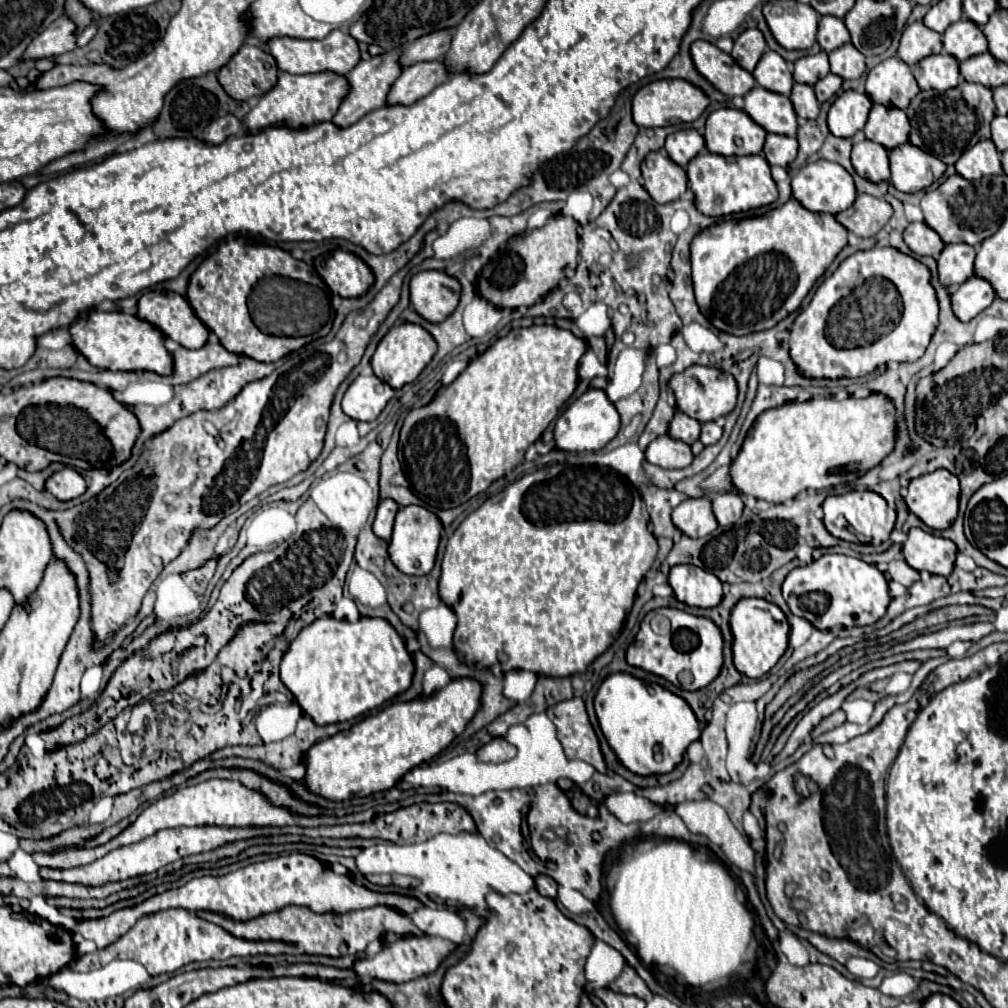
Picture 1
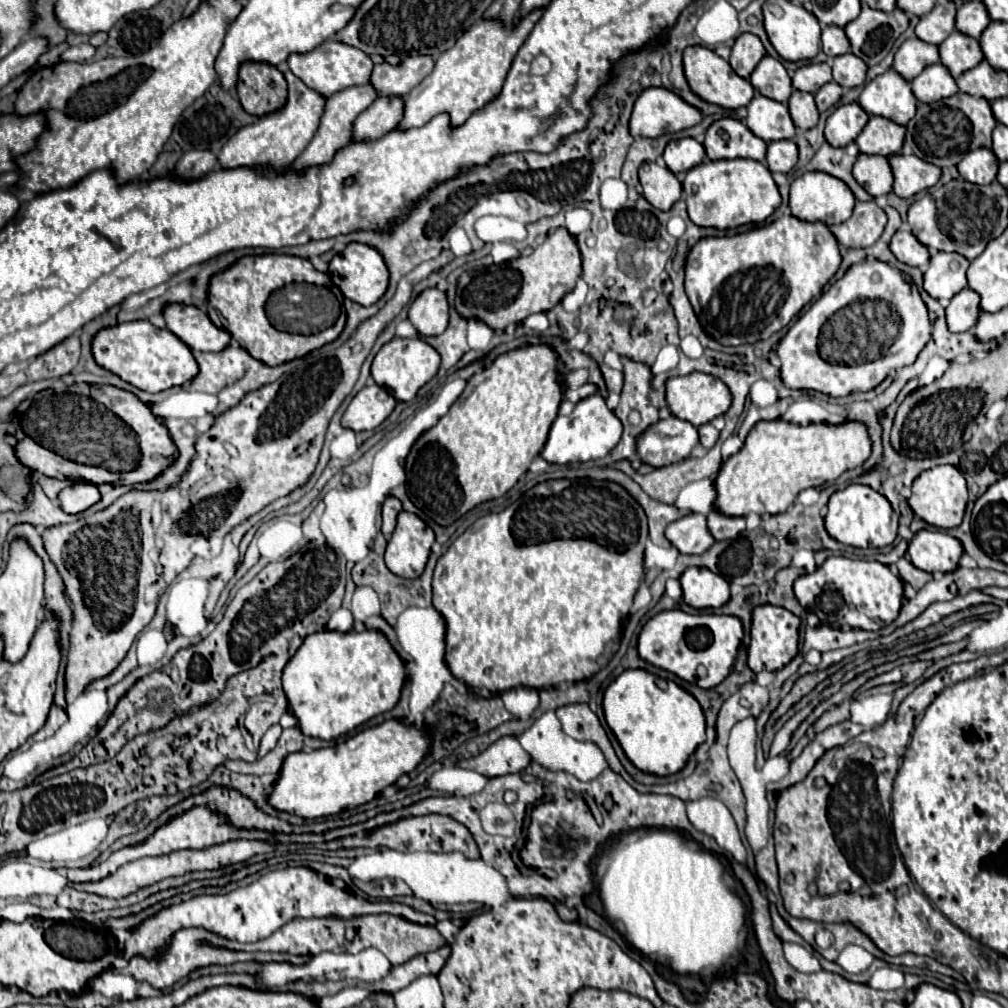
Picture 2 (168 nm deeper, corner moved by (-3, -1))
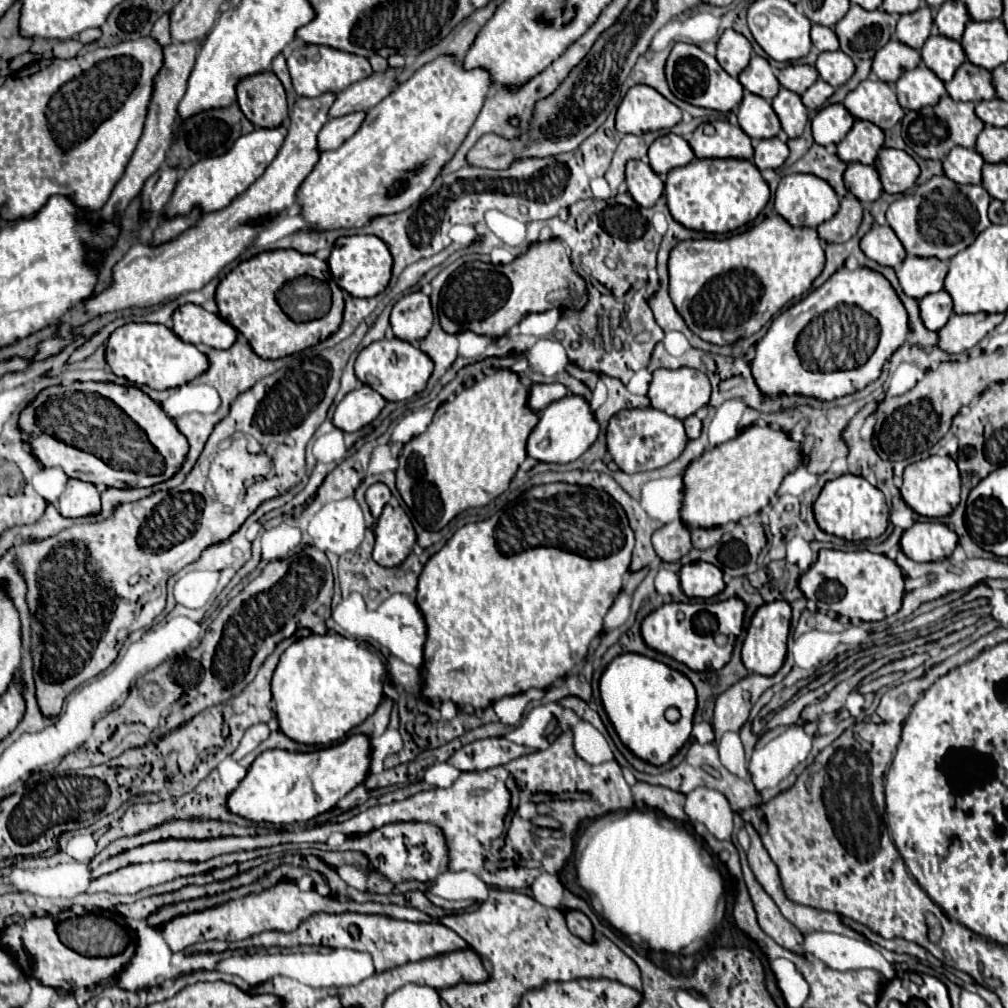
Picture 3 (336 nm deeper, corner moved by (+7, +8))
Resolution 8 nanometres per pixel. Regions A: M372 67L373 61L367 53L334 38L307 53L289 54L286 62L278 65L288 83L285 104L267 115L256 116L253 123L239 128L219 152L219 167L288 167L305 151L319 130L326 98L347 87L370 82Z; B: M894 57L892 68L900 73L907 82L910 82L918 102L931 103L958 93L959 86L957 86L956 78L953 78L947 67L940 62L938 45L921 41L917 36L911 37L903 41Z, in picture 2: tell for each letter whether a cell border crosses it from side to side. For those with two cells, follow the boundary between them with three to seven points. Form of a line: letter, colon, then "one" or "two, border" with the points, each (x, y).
A: two, border (286, 62), (287, 67), (296, 76), (326, 97)
B: two, border (940, 62), (926, 66), (910, 82)

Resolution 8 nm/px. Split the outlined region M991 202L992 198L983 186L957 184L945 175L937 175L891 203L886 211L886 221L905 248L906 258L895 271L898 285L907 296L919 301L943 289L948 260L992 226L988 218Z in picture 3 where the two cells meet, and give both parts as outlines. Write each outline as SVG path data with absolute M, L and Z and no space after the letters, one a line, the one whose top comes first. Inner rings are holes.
M937 175L897 197L886 211L886 221L905 248L906 255L948 262L971 245L980 232L992 226L988 218L991 202L992 198L983 186L957 184L945 175Z
M906 255L901 266L898 266L895 271L901 290L907 296L919 301L928 294L943 289L948 267L946 261L937 258Z

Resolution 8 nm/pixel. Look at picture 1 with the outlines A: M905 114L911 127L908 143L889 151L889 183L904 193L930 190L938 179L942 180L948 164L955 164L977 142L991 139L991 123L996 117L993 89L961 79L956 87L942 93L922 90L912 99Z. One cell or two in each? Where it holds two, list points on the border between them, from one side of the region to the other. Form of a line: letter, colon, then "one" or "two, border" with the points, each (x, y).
A: two, border (908, 143), (935, 155), (947, 164)

